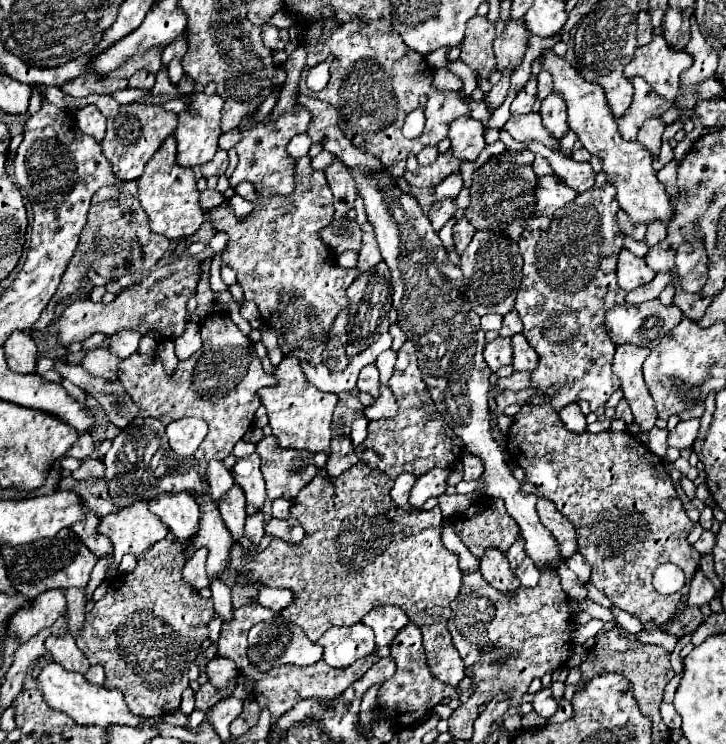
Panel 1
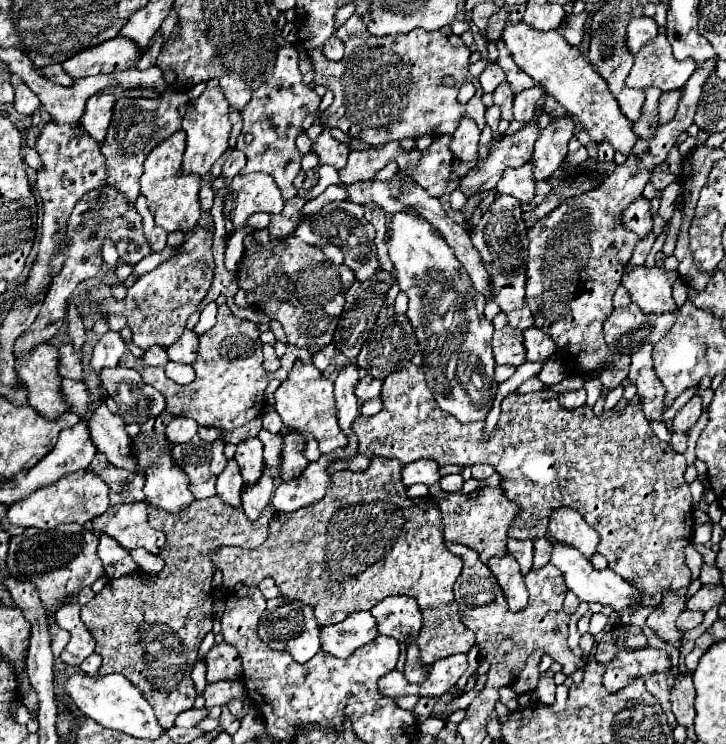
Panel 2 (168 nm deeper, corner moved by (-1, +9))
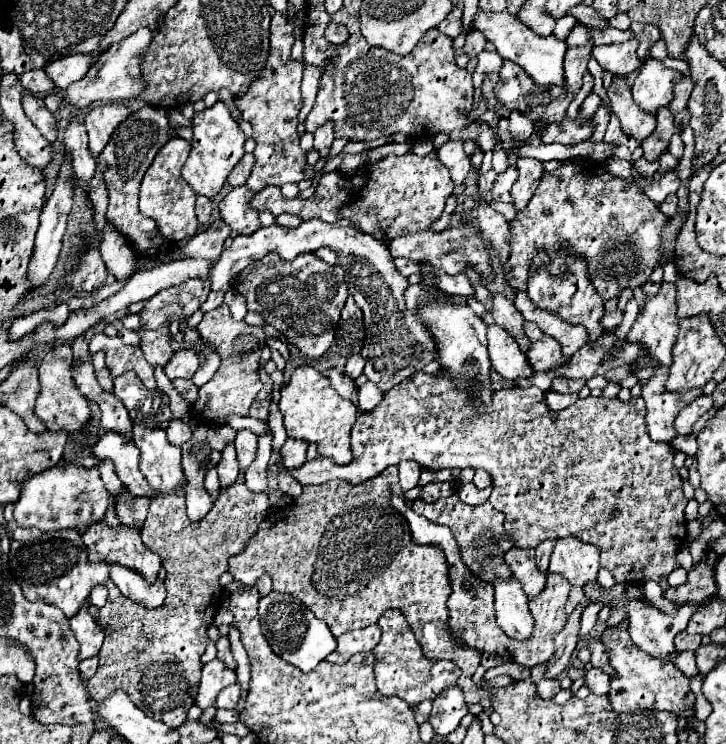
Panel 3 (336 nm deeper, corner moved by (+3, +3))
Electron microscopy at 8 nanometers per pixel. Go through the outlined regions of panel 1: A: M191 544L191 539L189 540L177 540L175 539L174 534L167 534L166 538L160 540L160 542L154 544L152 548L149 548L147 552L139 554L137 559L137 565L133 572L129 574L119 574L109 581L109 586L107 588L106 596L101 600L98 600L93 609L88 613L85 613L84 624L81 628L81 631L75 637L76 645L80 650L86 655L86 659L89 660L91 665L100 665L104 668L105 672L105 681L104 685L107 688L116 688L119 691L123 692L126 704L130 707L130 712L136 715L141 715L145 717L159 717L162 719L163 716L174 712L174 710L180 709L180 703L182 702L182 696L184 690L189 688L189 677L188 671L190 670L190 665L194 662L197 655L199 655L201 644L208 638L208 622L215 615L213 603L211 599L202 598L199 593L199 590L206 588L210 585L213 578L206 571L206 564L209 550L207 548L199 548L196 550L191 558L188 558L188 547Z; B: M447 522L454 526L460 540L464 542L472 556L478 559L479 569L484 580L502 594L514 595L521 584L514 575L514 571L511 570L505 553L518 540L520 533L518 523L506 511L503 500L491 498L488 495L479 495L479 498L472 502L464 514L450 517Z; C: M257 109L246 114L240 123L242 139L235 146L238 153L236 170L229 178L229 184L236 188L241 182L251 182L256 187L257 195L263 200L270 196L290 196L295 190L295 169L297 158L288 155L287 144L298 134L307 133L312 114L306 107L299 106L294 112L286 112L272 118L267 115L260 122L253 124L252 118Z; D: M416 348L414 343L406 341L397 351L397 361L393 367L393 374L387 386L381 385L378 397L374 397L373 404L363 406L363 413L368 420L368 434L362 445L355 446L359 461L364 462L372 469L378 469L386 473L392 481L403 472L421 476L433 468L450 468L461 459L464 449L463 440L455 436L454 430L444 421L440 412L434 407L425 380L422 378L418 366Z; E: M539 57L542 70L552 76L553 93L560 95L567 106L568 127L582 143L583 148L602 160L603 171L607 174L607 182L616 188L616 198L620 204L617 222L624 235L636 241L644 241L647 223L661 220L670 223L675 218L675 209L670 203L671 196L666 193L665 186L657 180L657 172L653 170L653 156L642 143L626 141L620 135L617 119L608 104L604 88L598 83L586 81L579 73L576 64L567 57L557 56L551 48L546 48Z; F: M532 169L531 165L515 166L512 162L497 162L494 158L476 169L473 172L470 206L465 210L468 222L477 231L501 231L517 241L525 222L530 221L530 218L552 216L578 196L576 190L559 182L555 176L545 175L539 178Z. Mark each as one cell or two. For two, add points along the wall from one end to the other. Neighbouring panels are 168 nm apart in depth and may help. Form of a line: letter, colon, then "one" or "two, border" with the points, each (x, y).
A: two, border (189, 558), (182, 566), (182, 577), (198, 590)
B: two, border (505, 552), (497, 547), (490, 547), (478, 560)
C: one
D: two, border (388, 385), (395, 397), (397, 411), (391, 417), (373, 419), (371, 421)
E: two, border (620, 209), (633, 221), (646, 223)
F: two, border (538, 176), (536, 185), (533, 188), (533, 216)

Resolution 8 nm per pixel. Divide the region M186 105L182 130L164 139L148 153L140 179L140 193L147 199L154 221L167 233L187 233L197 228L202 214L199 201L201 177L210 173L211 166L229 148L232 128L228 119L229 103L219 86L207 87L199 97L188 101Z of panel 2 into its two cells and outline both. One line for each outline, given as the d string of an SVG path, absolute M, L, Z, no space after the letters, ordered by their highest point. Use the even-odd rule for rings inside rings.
M219 86L207 87L199 97L187 102L187 113L182 119L182 130L186 134L186 147L183 154L182 165L180 167L180 174L196 174L204 176L209 174L211 166L223 155L229 148L229 138L231 132L231 122L228 119L230 113L229 103L223 94L223 90Z
M183 130L176 131L159 143L144 162L144 171L140 179L140 193L147 199L149 211L155 217L156 225L167 233L182 231L187 233L197 228L202 209L199 201L199 190L202 176L196 174L180 174L183 154L186 147L186 134Z

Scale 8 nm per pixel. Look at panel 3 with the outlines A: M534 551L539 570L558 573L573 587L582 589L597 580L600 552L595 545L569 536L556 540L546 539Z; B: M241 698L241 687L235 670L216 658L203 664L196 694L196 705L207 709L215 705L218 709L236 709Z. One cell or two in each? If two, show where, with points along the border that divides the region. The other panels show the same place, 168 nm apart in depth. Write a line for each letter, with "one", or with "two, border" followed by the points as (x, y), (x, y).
A: two, border (556, 540), (547, 565), (547, 572)
B: two, border (236, 680), (225, 686), (218, 693), (214, 704)

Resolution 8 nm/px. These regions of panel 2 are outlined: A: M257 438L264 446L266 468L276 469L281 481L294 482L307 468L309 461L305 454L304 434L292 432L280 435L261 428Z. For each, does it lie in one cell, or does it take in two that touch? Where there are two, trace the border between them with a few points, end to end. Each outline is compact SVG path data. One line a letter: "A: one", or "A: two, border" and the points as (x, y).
A: two, border (281, 435), (281, 446), (279, 448), (279, 459), (276, 469)

